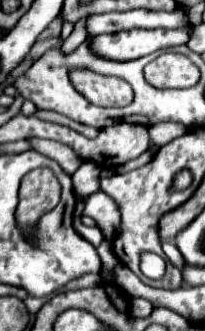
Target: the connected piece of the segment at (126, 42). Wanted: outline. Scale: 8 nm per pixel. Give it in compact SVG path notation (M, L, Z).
M188 28L180 30L128 30L116 34L100 34L90 40L94 54L114 62L136 60L162 48L188 42Z

